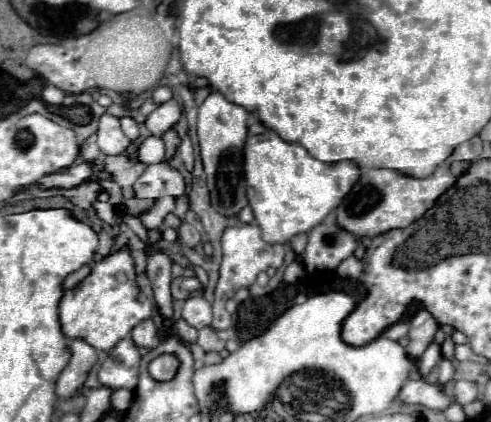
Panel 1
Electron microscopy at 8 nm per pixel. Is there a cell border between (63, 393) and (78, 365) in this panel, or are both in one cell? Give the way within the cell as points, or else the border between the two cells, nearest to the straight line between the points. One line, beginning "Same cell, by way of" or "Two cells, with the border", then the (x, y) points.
Same cell, by way of (78, 381)

